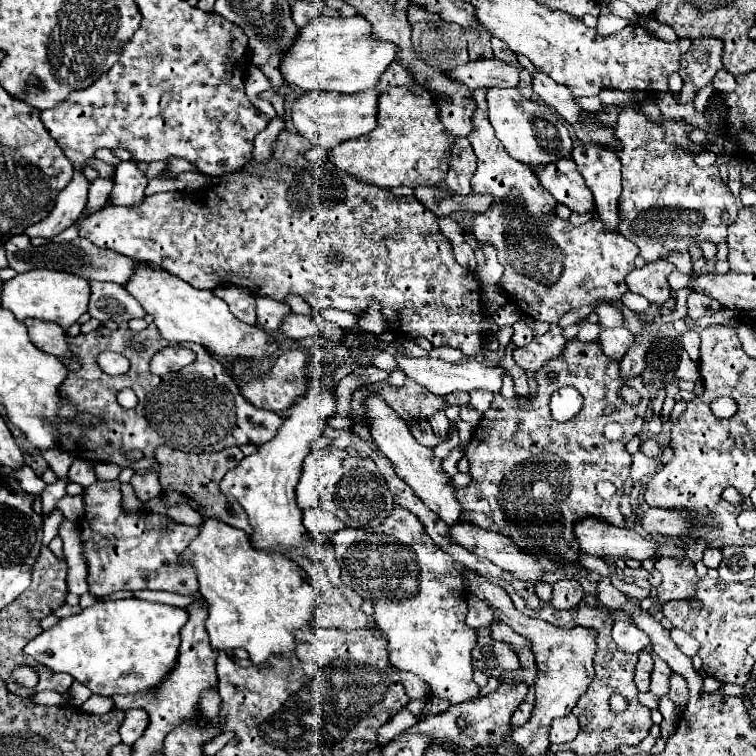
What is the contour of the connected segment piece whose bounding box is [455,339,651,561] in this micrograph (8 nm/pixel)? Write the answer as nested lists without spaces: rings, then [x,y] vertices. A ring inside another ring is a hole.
[[[567,341],[567,349],[535,373],[535,381],[537,393],[533,397],[505,399],[501,393],[493,395],[491,407],[483,413],[471,443],[465,447],[471,483],[457,489],[455,499],[461,503],[463,521],[503,533],[511,537],[513,545],[527,549],[527,553],[547,553],[549,557],[563,557],[563,561],[577,561],[581,549],[575,537],[575,523],[597,517],[605,525],[625,525],[619,513],[619,499],[623,495],[621,485],[629,477],[631,465],[631,455],[625,445],[633,433],[629,431],[619,441],[605,439],[603,427],[609,417],[605,417],[603,409],[613,405],[617,423],[623,425],[633,425],[631,415],[637,415],[635,423],[639,433],[639,423],[645,421],[651,397],[641,377],[623,379],[619,363],[611,361],[611,357],[599,349],[599,341]],[[547,373],[557,375],[557,389],[575,387],[581,393],[583,407],[575,419],[559,423],[551,417],[551,383]],[[623,385],[631,385],[641,393],[637,407],[629,407],[619,399],[617,391]],[[601,479],[617,487],[611,501],[603,501],[595,491],[595,483]]]

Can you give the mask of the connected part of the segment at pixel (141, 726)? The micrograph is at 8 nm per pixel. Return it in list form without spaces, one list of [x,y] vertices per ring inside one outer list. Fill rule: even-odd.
[[[129,709],[129,711],[125,711],[125,721],[123,721],[121,729],[119,729],[123,743],[133,745],[143,735],[147,725],[149,725],[149,715],[147,715],[145,709]]]

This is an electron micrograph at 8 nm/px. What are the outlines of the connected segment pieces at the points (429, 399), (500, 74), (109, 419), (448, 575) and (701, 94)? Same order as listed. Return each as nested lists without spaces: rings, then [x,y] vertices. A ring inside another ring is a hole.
[[[405,379],[405,385],[395,389],[389,387],[385,381],[373,385],[373,393],[383,395],[385,403],[399,413],[403,419],[425,419],[437,411],[447,409],[449,405],[467,405],[469,395],[467,393],[451,393],[447,397],[435,397],[433,393],[427,393],[419,383]]]
[[[479,59],[455,67],[449,73],[459,83],[467,85],[471,91],[479,87],[517,87],[519,67],[505,63],[501,59]]]
[[[147,325],[142,331],[109,331],[105,327],[99,327],[87,335],[77,335],[77,337],[67,337],[67,345],[71,349],[71,359],[63,359],[63,363],[67,365],[67,377],[63,381],[63,387],[59,389],[59,395],[63,395],[63,403],[59,405],[59,413],[57,419],[61,423],[55,423],[57,431],[59,431],[59,447],[67,453],[71,453],[73,457],[79,459],[87,459],[87,461],[111,461],[117,463],[119,467],[133,467],[135,471],[157,471],[157,461],[155,461],[155,449],[159,445],[167,445],[171,449],[179,449],[179,451],[187,451],[187,453],[215,453],[227,447],[241,447],[245,443],[255,443],[261,445],[265,441],[271,441],[277,435],[277,429],[283,425],[283,417],[279,417],[277,413],[265,411],[265,409],[255,409],[249,401],[245,401],[245,397],[239,393],[239,385],[233,377],[227,377],[225,369],[221,367],[221,363],[217,363],[201,345],[187,345],[191,351],[195,351],[197,359],[187,365],[185,369],[181,369],[179,373],[171,373],[171,375],[151,375],[149,373],[149,359],[161,351],[163,347],[167,347],[169,343],[163,341],[159,329],[155,329],[155,325]],[[131,341],[141,343],[141,351],[131,349]],[[101,351],[115,351],[125,355],[131,361],[131,369],[129,373],[121,375],[121,377],[109,377],[105,375],[99,365],[97,365],[97,355]],[[121,389],[133,389],[139,403],[135,409],[123,409],[117,403],[117,393]],[[79,413],[91,413],[99,419],[99,425],[79,425],[73,423],[73,419]],[[131,449],[141,449],[145,453],[145,457],[141,461],[127,461],[125,453]]]
[[[397,507],[379,529],[341,529],[331,537],[337,561],[341,565],[341,581],[349,585],[363,601],[371,601],[379,631],[389,641],[389,661],[399,671],[419,675],[435,697],[447,699],[451,705],[479,697],[479,687],[473,683],[471,649],[477,643],[475,629],[465,625],[467,591],[461,579],[461,569],[445,551],[435,547],[425,535],[421,521],[407,509]]]
[[[711,85],[699,89],[694,99],[694,106],[697,111],[705,111],[705,109],[707,109],[707,101],[709,101],[711,93],[715,93],[715,89],[713,89]]]

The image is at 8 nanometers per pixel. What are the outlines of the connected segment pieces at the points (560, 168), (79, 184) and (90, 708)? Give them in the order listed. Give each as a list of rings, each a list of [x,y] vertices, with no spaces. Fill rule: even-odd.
[[[559,159],[551,165],[541,165],[539,169],[533,169],[533,173],[539,183],[557,199],[557,203],[563,203],[577,213],[593,211],[591,191],[577,173],[573,159]]]
[[[83,165],[75,167],[75,175],[71,179],[71,183],[57,195],[55,199],[55,207],[51,211],[51,215],[47,215],[47,219],[29,225],[25,229],[25,235],[29,237],[55,237],[61,231],[65,231],[67,227],[71,227],[81,211],[87,205],[87,189],[89,189],[89,181],[83,177]]]
[[[92,695],[81,706],[81,711],[94,715],[102,715],[111,711],[114,703],[110,697]]]

